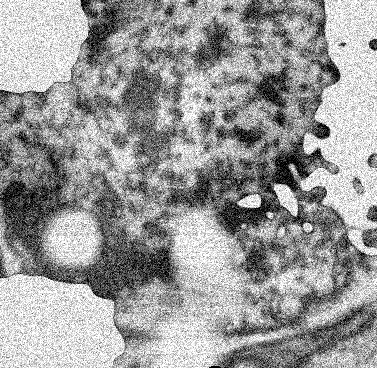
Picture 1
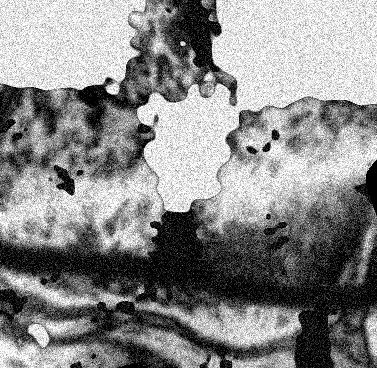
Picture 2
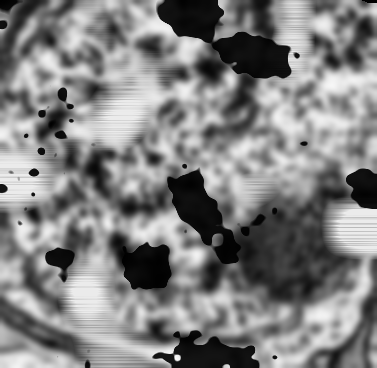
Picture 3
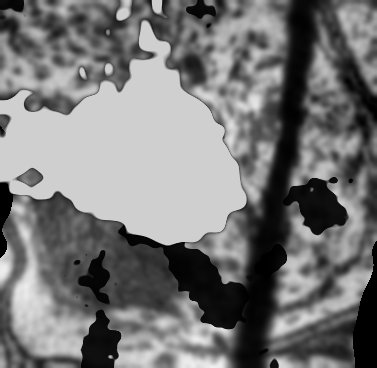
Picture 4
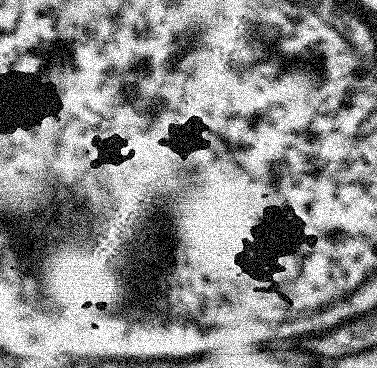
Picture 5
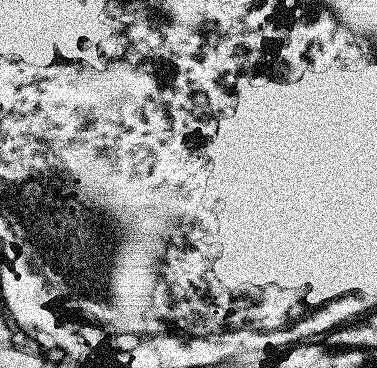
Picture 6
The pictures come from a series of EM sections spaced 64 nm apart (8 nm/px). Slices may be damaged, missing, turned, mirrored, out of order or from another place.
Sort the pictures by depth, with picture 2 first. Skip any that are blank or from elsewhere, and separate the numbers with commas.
2, 5, 6, 4, 3, 1

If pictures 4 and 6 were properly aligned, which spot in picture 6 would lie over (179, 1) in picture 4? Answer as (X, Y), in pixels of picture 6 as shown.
(149, 2)

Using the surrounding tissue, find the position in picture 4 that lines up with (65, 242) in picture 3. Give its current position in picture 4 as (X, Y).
(290, 249)

